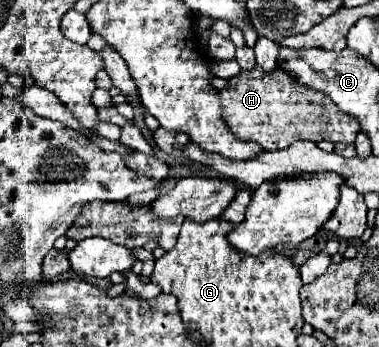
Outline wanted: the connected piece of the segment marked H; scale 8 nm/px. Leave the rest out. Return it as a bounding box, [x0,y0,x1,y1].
[219,64,359,150]

